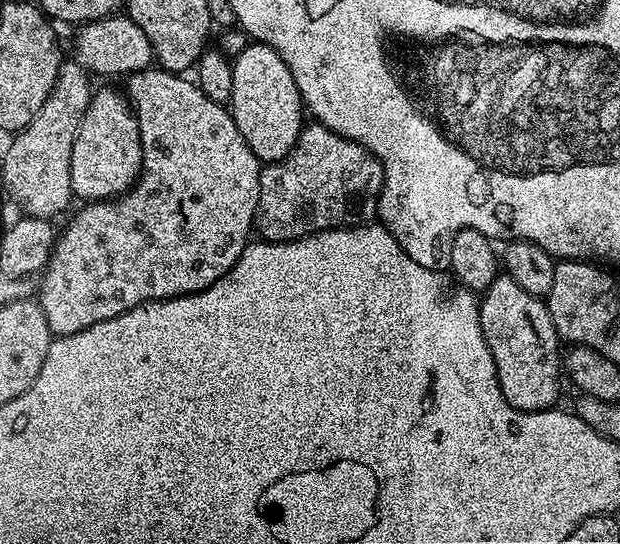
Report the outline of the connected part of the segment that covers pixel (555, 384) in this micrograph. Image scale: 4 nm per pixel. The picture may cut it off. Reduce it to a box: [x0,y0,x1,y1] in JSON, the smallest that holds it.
[479,274,561,412]

